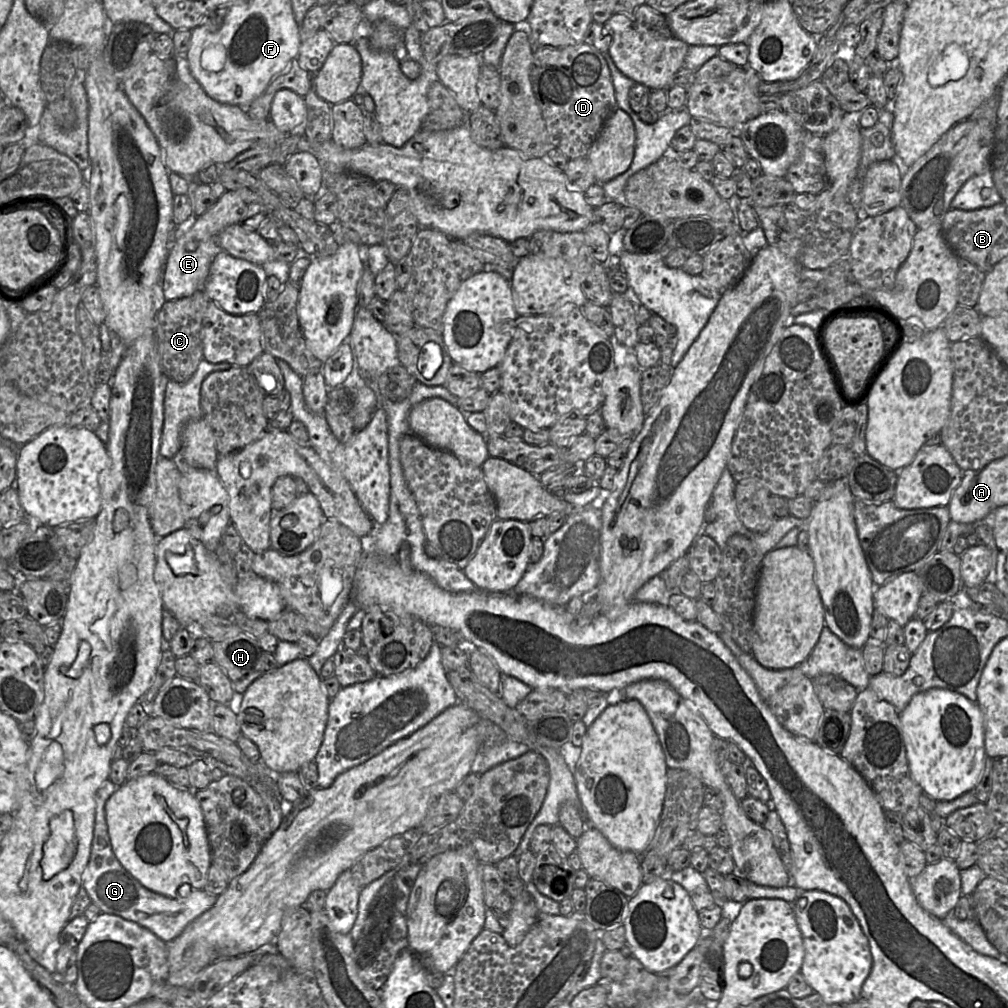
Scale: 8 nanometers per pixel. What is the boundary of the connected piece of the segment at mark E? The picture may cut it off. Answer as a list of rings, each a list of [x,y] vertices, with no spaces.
[[[226,190],[208,211],[197,216],[197,221],[187,232],[176,239],[168,254],[163,272],[163,294],[166,301],[188,297],[203,290],[211,263],[222,251],[218,244],[218,235],[227,226],[240,223],[247,207],[236,191]]]

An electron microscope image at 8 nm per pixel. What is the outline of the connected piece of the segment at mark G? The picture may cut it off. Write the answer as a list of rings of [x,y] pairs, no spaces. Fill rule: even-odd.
[[[108,778],[96,793],[93,840],[90,858],[82,875],[82,887],[87,891],[91,902],[102,913],[117,915],[135,922],[150,930],[162,941],[170,943],[191,922],[210,909],[215,904],[217,896],[203,889],[194,890],[190,885],[183,884],[178,889],[178,895],[182,897],[169,898],[145,888],[121,865],[112,850],[105,816],[105,804],[117,788],[118,786]]]

